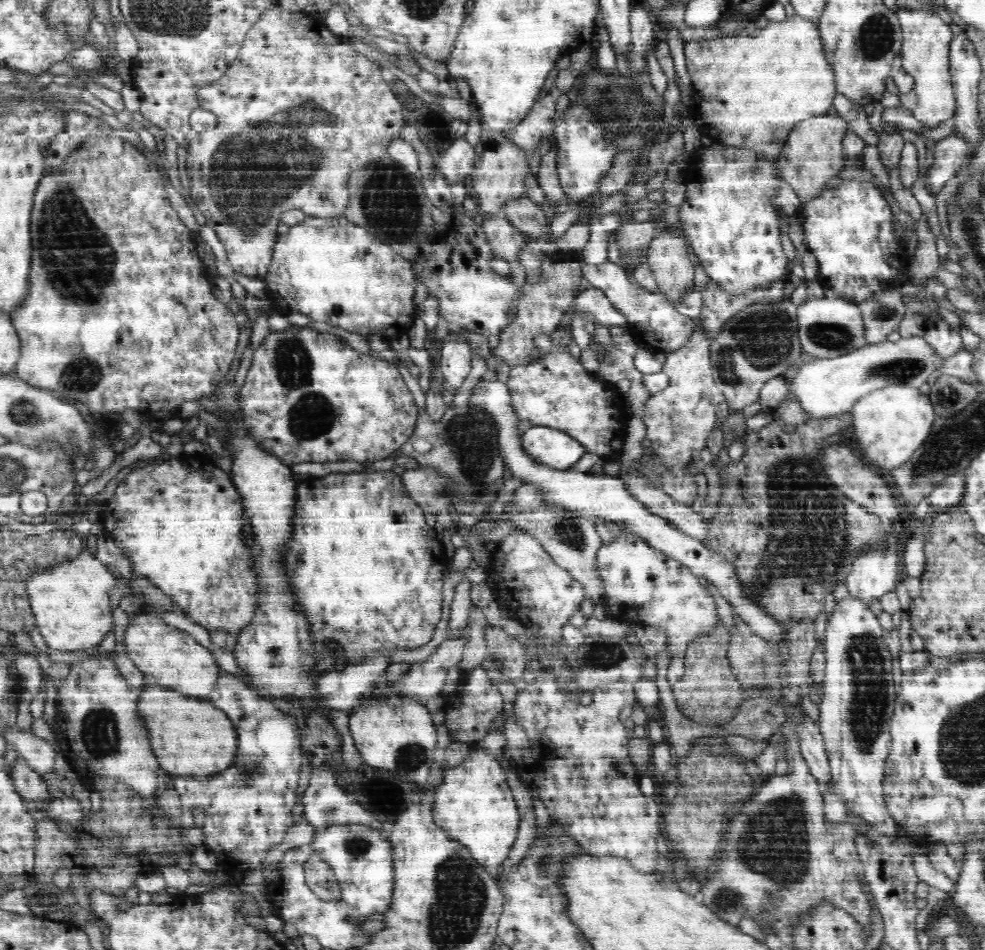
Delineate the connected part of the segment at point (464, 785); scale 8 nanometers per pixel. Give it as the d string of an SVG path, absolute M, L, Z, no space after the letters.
M474 748L468 760L446 770L441 786L436 789L436 824L445 830L448 828L450 834L456 834L456 838L472 850L472 856L494 878L508 858L520 824L516 802L504 777L506 773L502 774L494 756Z

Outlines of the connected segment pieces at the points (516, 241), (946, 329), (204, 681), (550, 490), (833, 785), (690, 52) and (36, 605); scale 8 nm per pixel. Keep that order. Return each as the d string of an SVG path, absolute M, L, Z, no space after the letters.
M496 214L488 217L482 224L488 243L494 249L494 256L509 262L511 280L523 286L526 283L525 268L519 263L518 255L525 244L525 235L506 217Z
M943 319L936 324L929 325L923 338L926 345L934 351L937 359L945 360L964 349L960 332L953 330Z
M132 610L132 620L124 631L123 644L130 660L148 676L154 676L154 684L178 690L186 696L208 698L220 678L220 666L214 651L203 646L187 631L165 623L156 613Z
M496 378L487 382L486 380L478 380L477 385L471 390L471 401L467 401L472 408L481 408L489 414L493 423L497 426L498 451L504 464L508 466L510 474L519 478L523 485L534 485L541 490L544 503L556 503L556 505L564 506L567 510L576 511L578 515L594 523L594 520L609 520L619 524L624 531L636 531L642 535L644 539L652 547L662 549L666 553L676 559L682 561L691 569L691 573L696 578L706 578L710 585L714 585L716 590L720 592L720 596L727 600L730 605L734 603L738 607L740 617L764 639L770 641L778 641L780 643L780 651L784 659L786 658L786 634L788 630L781 630L777 626L776 620L764 614L761 608L757 608L756 604L751 604L748 597L742 589L742 585L737 582L737 576L733 572L732 564L727 564L725 560L721 560L716 553L709 552L705 548L701 540L692 538L682 531L678 530L672 523L666 519L657 517L648 512L644 505L636 501L636 498L629 494L628 489L624 488L623 482L616 476L611 475L593 475L589 472L581 473L572 469L554 470L544 465L535 464L531 458L526 457L521 447L521 430L526 425L513 412L512 401L509 398L508 386L504 382L499 382Z
M846 596L837 602L827 618L825 628L824 654L826 674L823 680L823 697L819 704L819 727L829 756L831 779L828 788L822 789L825 810L829 822L853 824L853 817L862 817L866 823L884 835L896 836L896 822L889 817L884 805L883 778L886 760L891 752L892 737L889 733L894 712L894 682L892 682L892 656L883 638L883 630L876 614L867 608L864 601Z
M788 15L781 22L771 21L769 23L759 23L747 33L732 35L731 37L721 37L712 40L700 40L685 42L684 52L687 61L687 72L691 75L691 84L693 86L691 100L688 104L690 119L694 120L700 134L706 142L717 141L725 146L741 148L742 150L760 151L764 157L776 161L784 150L785 142L795 128L796 124L808 121L813 117L827 115L833 109L834 96L836 96L836 81L833 80L833 72L828 61L825 60L824 53L821 52L821 40L818 25L814 21L804 20L798 15Z
M84 549L78 557L68 562L60 563L52 569L36 573L27 582L27 593L34 615L36 615L36 626L49 648L61 651L84 650L98 646L104 636L113 629L113 611L118 608L118 602L126 604L131 599L130 588L124 580L118 580L112 576L112 571L106 570L106 565L99 555Z

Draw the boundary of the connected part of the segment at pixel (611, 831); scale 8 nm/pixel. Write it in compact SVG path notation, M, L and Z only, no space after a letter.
M542 670L539 676L530 677L529 680L526 680L519 691L516 693L516 698L513 700L513 707L511 720L515 722L518 726L521 726L526 731L528 735L528 740L532 747L528 747L523 752L523 758L518 761L509 760L507 756L507 751L504 752L504 757L507 759L508 768L512 771L518 771L518 778L522 781L522 784L530 792L530 797L534 799L538 797L538 800L543 800L546 810L548 810L548 815L561 820L566 824L569 824L569 833L572 833L582 846L586 849L586 852L591 855L591 857L596 858L606 858L606 857L616 857L624 858L625 861L628 861L633 869L638 869L643 873L654 873L658 865L658 858L661 856L658 852L658 846L656 846L656 838L658 838L658 832L660 830L660 812L658 812L658 804L654 802L652 796L644 796L643 792L640 792L640 786L638 786L638 780L640 780L640 769L633 760L630 759L628 755L628 744L631 737L631 725L630 723L630 714L634 712L634 702L636 702L635 692L633 689L633 683L624 681L624 686L620 688L620 684L614 684L614 682L608 682L606 686L598 685L592 689L593 691L593 701L590 705L582 705L578 699L578 695L572 699L570 694L573 691L566 689L558 685L557 673L554 671Z

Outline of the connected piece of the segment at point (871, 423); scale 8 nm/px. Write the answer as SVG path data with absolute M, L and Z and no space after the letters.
M892 385L874 390L860 398L852 407L854 430L860 442L860 448L868 462L889 471L904 465L915 451L924 444L930 434L932 424L937 416L929 396L907 385Z

